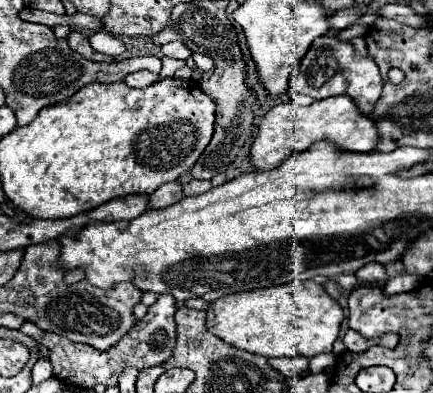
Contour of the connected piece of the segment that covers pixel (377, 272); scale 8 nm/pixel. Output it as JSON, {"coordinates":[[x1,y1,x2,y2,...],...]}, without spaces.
{"coordinates":[[367,265,361,267,359,271,355,271,355,277,363,283,363,285,375,285,375,287,385,287,387,283,387,275,385,275,385,267,375,265]]}

